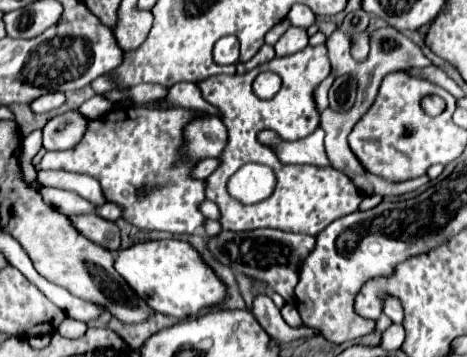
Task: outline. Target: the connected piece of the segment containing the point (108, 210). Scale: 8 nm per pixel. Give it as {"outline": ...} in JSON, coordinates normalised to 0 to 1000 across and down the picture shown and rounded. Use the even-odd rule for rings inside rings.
{"outline":[[[229,566],[218,577],[208,577],[206,597],[223,613],[248,619],[251,613],[259,611],[261,585],[248,571]]]}

